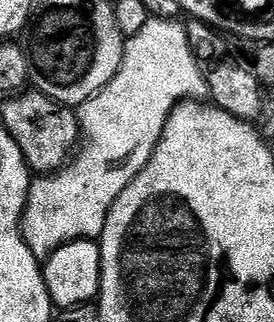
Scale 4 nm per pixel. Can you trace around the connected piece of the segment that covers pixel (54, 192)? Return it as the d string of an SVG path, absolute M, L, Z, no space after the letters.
M150 18L144 29L125 43L124 61L118 74L97 96L79 105L80 130L83 139L88 139L88 145L79 149L80 157L79 152L75 157L76 172L64 170L32 181L24 212L24 240L35 256L47 258L71 240L99 237L112 205L151 162L172 112L182 103L196 102L208 96L208 82L205 73L200 73L199 62L188 41L188 29L180 20Z

